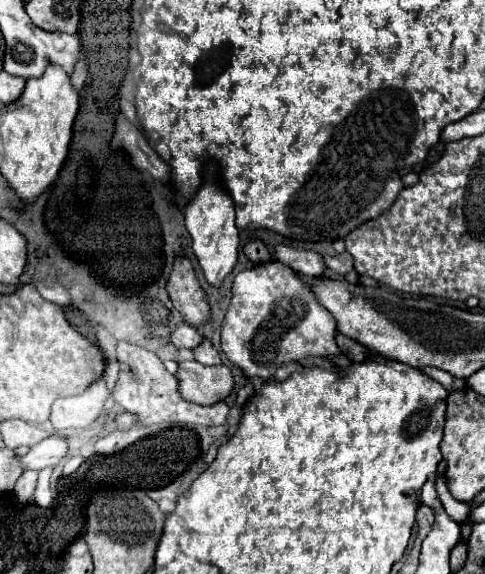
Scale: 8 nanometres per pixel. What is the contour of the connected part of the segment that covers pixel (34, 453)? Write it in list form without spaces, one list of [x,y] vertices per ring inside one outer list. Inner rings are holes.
[[[51,435],[45,437],[43,441],[39,441],[37,445],[33,445],[25,455],[17,457],[21,467],[25,471],[29,469],[45,469],[45,467],[53,467],[61,461],[61,457],[65,457],[67,453],[67,441],[65,435]]]

